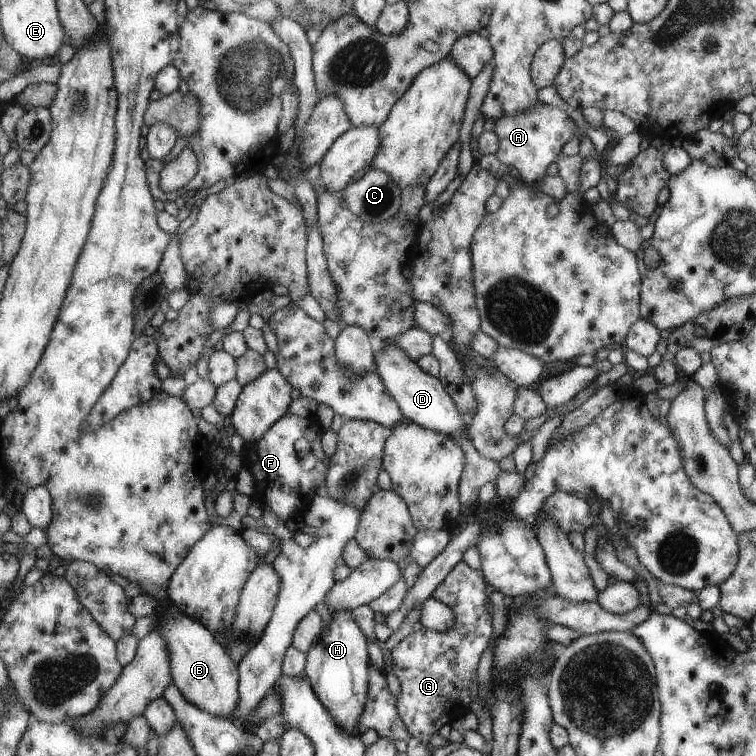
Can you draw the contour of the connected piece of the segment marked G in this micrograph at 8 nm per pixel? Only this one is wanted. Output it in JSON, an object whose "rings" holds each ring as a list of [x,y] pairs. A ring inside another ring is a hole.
{"rings":[[[459,560],[431,594],[434,600],[441,601],[453,610],[455,628],[451,628],[449,632],[428,629],[411,631],[390,651],[393,660],[392,672],[399,680],[401,688],[397,696],[397,715],[400,716],[407,734],[423,742],[427,750],[434,750],[429,738],[437,733],[443,724],[449,724],[451,710],[455,710],[459,702],[461,708],[469,706],[471,678],[475,674],[477,660],[487,648],[489,638],[493,634],[491,618],[485,608],[487,598],[483,594],[485,582],[481,574],[482,572],[471,570],[465,562]]]}

